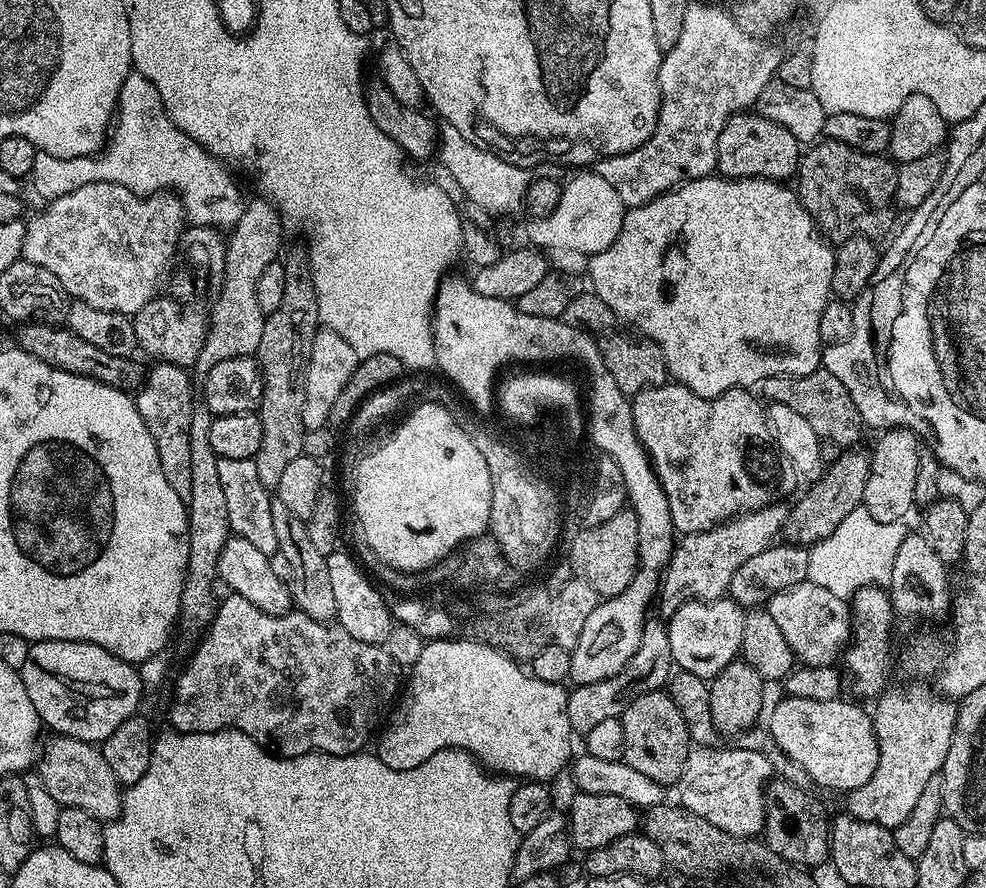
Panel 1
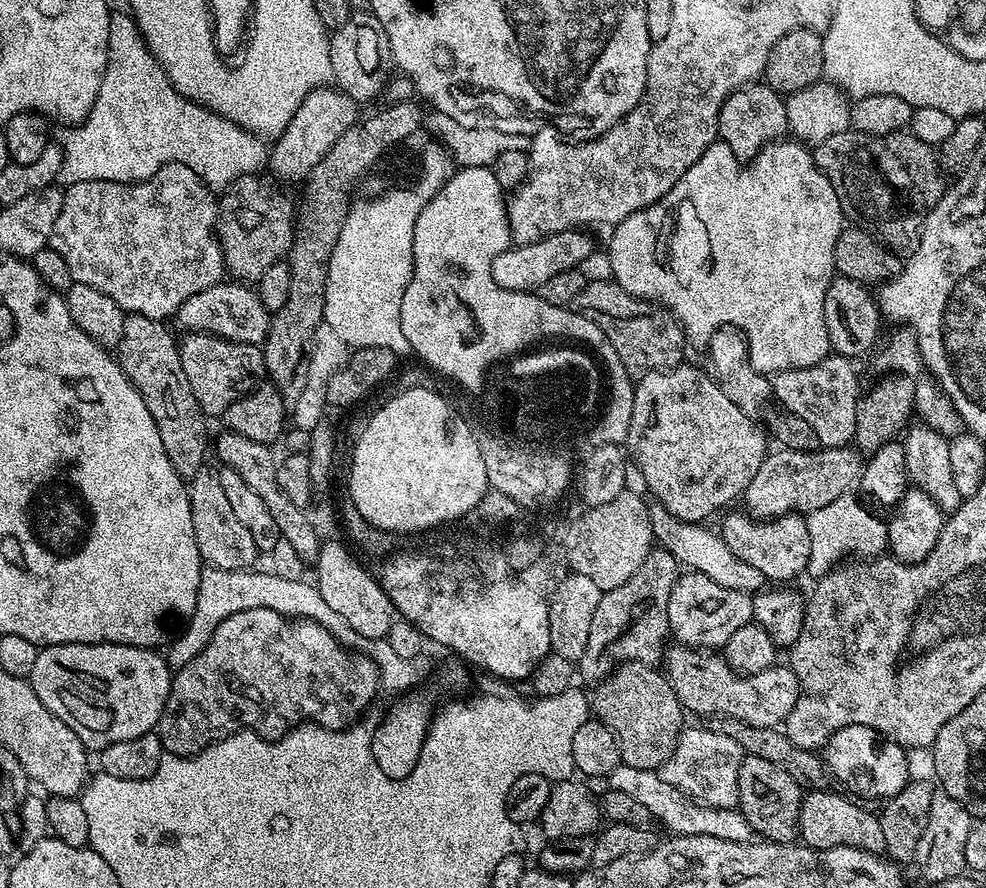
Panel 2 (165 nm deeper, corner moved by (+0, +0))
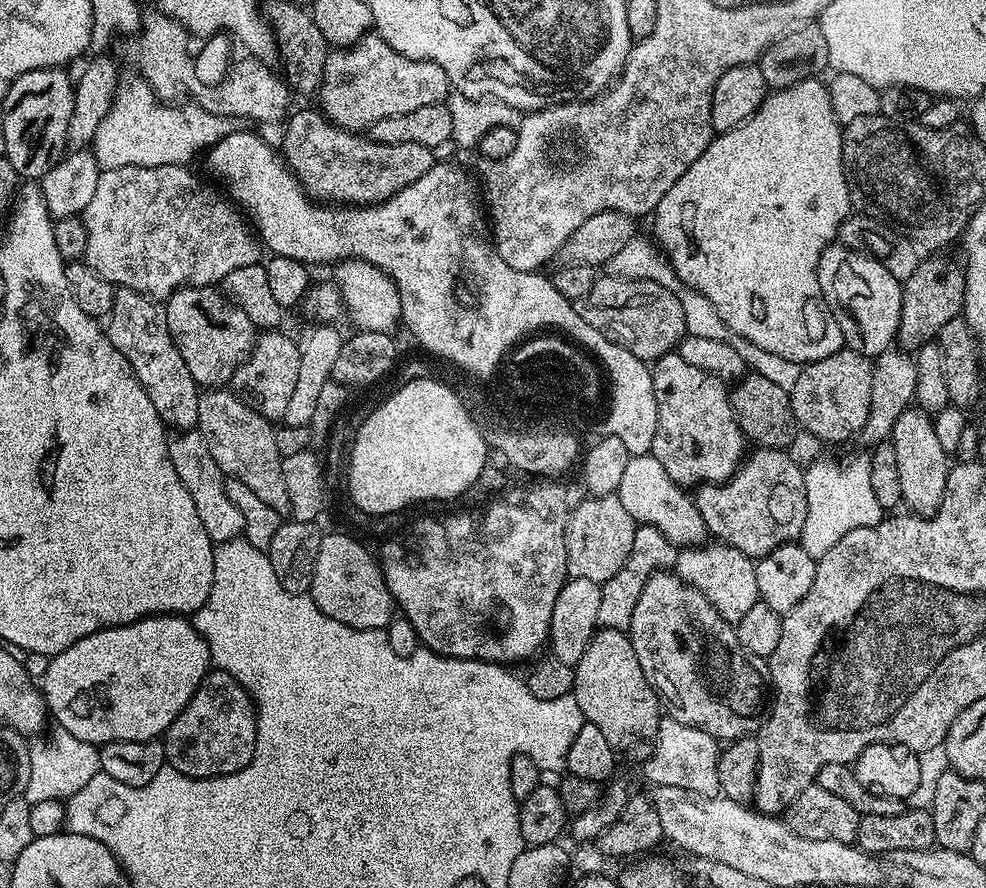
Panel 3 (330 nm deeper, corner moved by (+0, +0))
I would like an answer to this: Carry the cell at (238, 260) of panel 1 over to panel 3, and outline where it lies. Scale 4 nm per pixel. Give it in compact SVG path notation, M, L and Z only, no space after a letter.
M369 34L351 48L329 51L318 89L318 108L340 128L363 133L382 118L394 118L394 114L444 102L449 93L450 85L442 66L429 60L406 58L380 36Z

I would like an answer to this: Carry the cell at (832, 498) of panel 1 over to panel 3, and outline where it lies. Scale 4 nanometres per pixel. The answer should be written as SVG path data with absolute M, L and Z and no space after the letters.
M921 259L918 270L903 282L902 318L899 343L905 349L915 350L921 344L935 341L940 333L961 315L964 305L964 273L948 260Z

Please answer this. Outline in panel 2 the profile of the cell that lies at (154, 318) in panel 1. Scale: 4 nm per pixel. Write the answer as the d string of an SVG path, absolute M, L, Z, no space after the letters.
M221 282L206 286L206 290L198 290L198 294L186 298L174 315L175 327L184 328L185 333L209 332L212 336L221 336L223 340L257 346L263 345L271 321L272 313L262 306L255 287L244 282Z

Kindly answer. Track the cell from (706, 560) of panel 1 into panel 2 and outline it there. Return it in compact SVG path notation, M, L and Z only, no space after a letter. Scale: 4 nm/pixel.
M847 445L838 448L821 446L816 452L781 447L769 451L762 466L758 466L758 474L754 474L750 486L746 486L744 491L743 507L761 520L771 520L774 516L784 516L788 512L809 514L845 495L851 489L849 487L855 485L861 471L861 455Z

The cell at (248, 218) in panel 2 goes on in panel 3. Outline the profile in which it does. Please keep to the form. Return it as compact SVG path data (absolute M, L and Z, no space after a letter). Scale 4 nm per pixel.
M315 107L304 108L301 112L293 111L287 117L284 128L284 148L282 155L290 171L300 181L301 188L311 199L317 202L327 202L332 206L363 206L366 204L381 204L394 194L406 190L426 170L430 170L438 162L438 156L433 149L421 146L418 142L378 142L371 135L359 132L348 132L329 120L323 112Z

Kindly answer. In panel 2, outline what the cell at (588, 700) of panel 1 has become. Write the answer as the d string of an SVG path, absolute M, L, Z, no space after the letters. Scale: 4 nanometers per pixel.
M653 546L650 554L646 554L646 562L638 566L638 574L633 574L630 582L622 582L622 586L614 586L614 590L601 595L598 610L594 610L594 622L590 622L590 642L586 642L586 651L578 661L578 676L585 680L585 685L607 680L620 665L630 660L655 665L665 659L667 640L670 640L670 590L681 572L674 555L664 547Z

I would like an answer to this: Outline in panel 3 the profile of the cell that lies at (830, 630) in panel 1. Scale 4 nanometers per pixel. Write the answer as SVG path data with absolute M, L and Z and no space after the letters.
M651 453L629 457L617 496L639 525L658 528L677 548L698 546L707 539L705 522L695 499L669 477Z

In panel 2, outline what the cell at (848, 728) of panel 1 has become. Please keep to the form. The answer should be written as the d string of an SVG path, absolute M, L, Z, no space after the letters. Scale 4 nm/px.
M842 726L828 739L822 749L822 755L833 781L837 785L845 784L849 793L857 792L852 793L857 797L865 796L860 797L865 801L883 802L901 792L910 779L909 753L901 745L895 744L886 736L878 735L874 729L866 726Z

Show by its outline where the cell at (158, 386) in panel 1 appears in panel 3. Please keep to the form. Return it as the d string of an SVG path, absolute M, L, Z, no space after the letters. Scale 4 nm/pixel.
M116 288L112 315L106 320L106 331L112 345L132 367L132 375L138 378L142 390L146 390L146 398L154 402L160 421L172 430L195 429L201 389L194 378L190 378L190 370L186 370L186 362L182 362L178 346L174 346L174 338L170 338L163 307L149 296L129 288Z

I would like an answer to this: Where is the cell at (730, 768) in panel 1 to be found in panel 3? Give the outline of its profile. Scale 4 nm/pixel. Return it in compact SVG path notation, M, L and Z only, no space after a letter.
M664 718L660 721L654 750L643 761L644 776L652 786L678 786L682 790L690 790L696 796L716 798L721 795L718 782L718 758L721 751L721 745L713 736L706 734L706 730Z

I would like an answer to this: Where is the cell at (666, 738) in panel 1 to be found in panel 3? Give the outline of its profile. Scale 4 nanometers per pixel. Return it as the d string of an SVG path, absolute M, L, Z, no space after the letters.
M600 628L586 646L586 654L575 664L576 677L572 687L585 721L602 730L606 742L621 757L643 762L654 750L660 721L662 701L646 678L638 654L634 654L632 639L627 631Z

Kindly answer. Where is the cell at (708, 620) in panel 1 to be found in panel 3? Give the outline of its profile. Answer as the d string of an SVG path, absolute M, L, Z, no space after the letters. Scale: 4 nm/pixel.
M704 542L699 546L681 547L676 554L674 572L687 584L697 588L714 606L714 610L718 610L718 614L729 622L740 620L742 614L746 614L746 610L760 600L756 560L728 544Z

